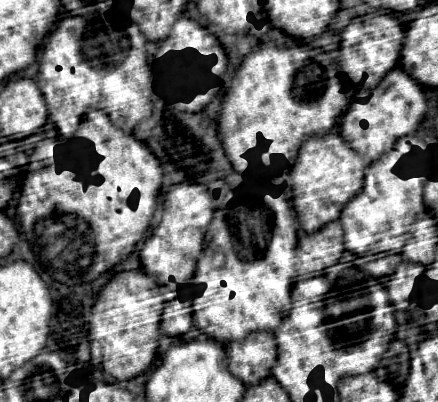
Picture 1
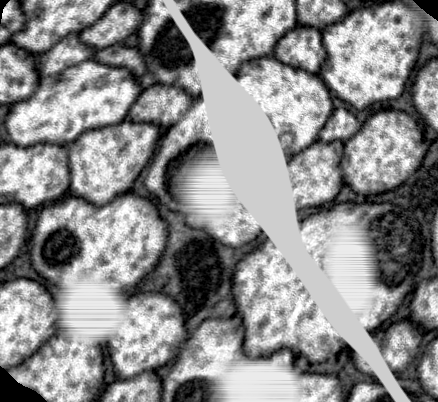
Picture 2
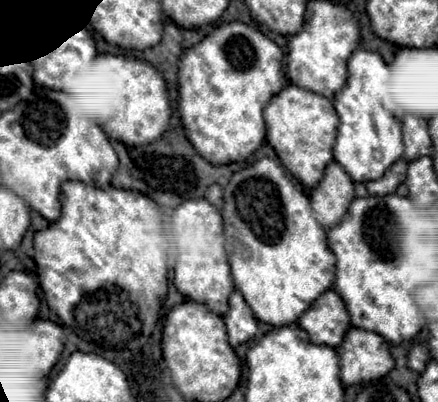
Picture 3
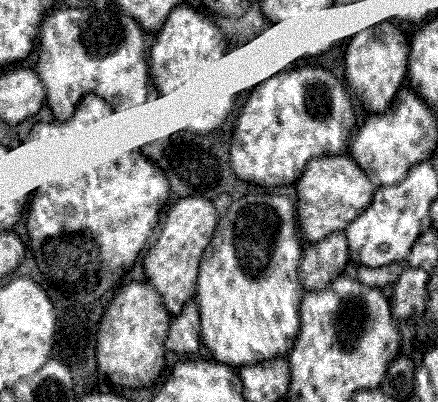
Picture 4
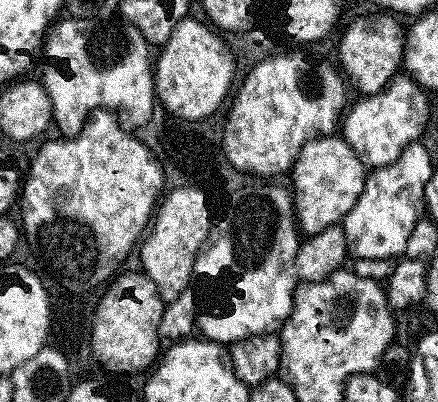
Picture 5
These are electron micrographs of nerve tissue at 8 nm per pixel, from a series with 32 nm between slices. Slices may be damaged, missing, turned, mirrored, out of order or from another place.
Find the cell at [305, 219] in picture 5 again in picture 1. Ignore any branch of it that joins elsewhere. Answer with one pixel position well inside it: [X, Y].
[328, 175]

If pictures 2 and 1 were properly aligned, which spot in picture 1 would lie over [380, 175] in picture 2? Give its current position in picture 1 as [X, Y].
[115, 302]

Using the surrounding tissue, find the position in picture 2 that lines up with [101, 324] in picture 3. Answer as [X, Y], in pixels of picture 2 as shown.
[401, 249]

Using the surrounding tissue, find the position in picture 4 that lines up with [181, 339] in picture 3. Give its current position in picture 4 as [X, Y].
[123, 314]

